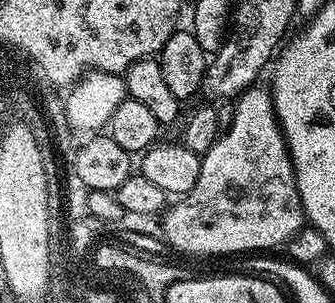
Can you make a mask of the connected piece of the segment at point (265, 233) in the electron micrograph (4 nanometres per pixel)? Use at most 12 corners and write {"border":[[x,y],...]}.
{"border":[[250,86],[162,215],[183,254],[283,248],[305,225],[270,89]]}

